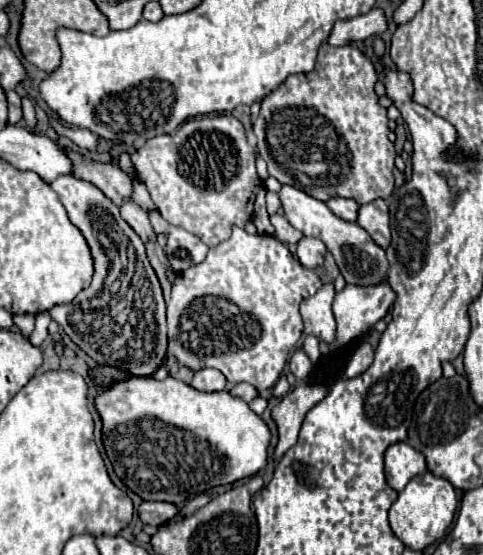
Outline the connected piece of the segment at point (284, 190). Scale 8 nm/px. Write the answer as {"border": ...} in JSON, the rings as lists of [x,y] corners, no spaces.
{"border":[[[283,185],[279,191],[279,199],[281,199],[281,207],[285,211],[287,221],[299,229],[305,237],[317,237],[321,239],[329,253],[335,257],[341,275],[345,277],[347,283],[353,285],[377,285],[379,281],[383,281],[387,277],[387,257],[385,251],[379,249],[379,245],[375,245],[371,241],[371,237],[367,237],[365,229],[359,229],[357,223],[347,223],[343,219],[339,219],[337,215],[331,213],[331,209],[327,209],[327,205],[319,199],[313,199],[311,195],[303,193],[301,189],[295,189],[291,185]]]}

